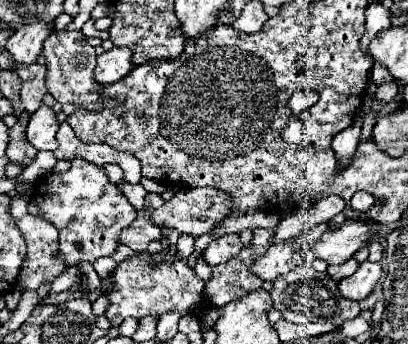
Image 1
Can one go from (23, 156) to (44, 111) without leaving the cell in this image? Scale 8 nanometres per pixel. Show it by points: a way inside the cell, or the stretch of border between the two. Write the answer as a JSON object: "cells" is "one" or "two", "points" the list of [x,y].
{"cells":"two","points":[[31,114],[26,135],[28,141],[30,141],[30,143],[39,152]]}

